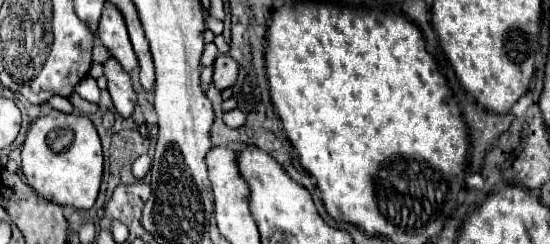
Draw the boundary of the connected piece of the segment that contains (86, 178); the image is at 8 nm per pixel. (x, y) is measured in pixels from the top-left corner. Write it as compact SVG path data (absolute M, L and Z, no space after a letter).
M55 109L49 115L39 117L27 131L21 151L21 171L37 195L51 203L91 209L103 175L103 151L95 125L85 115L65 115Z

